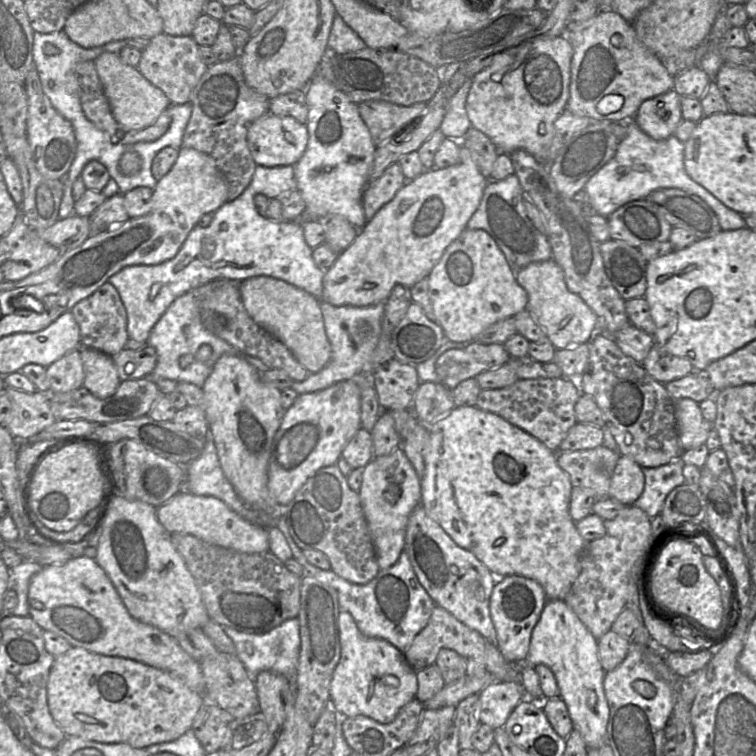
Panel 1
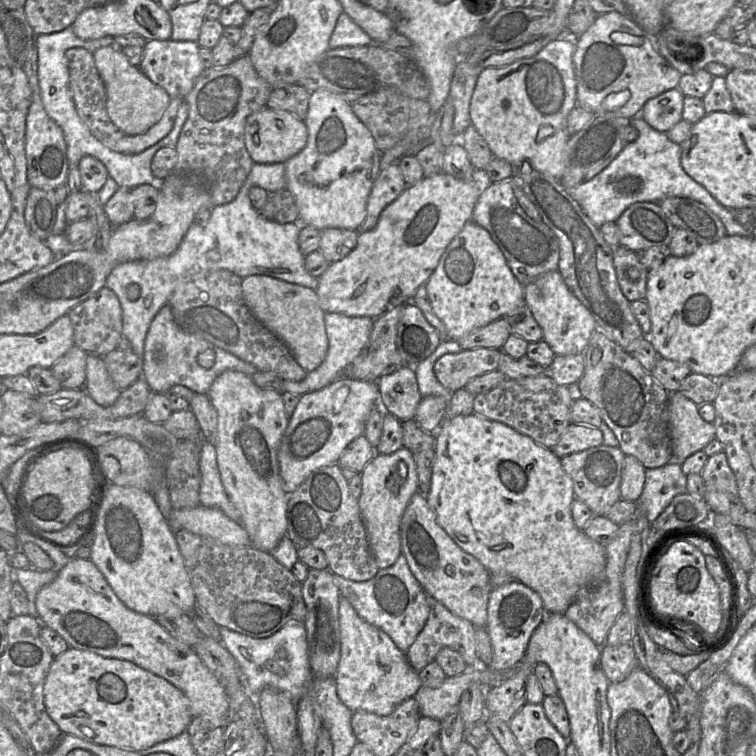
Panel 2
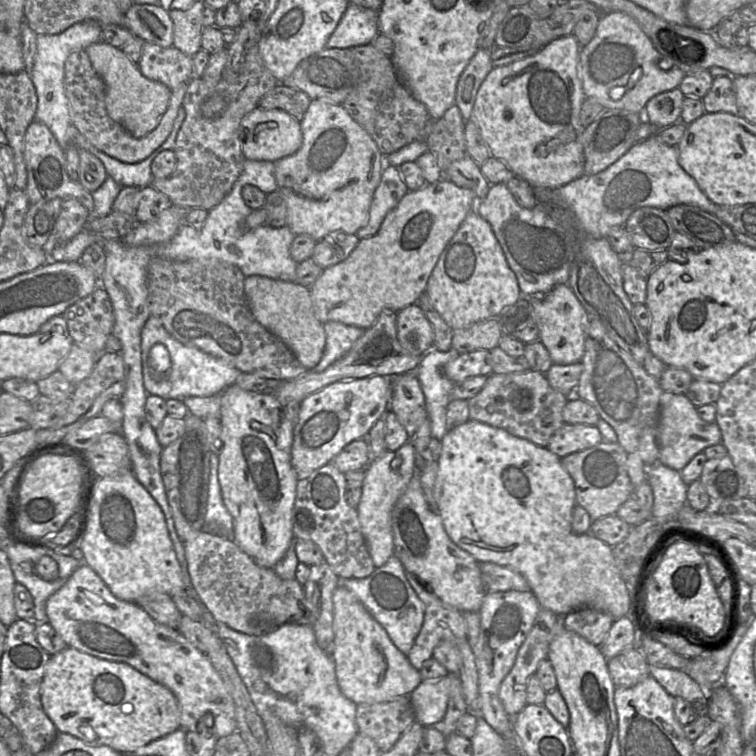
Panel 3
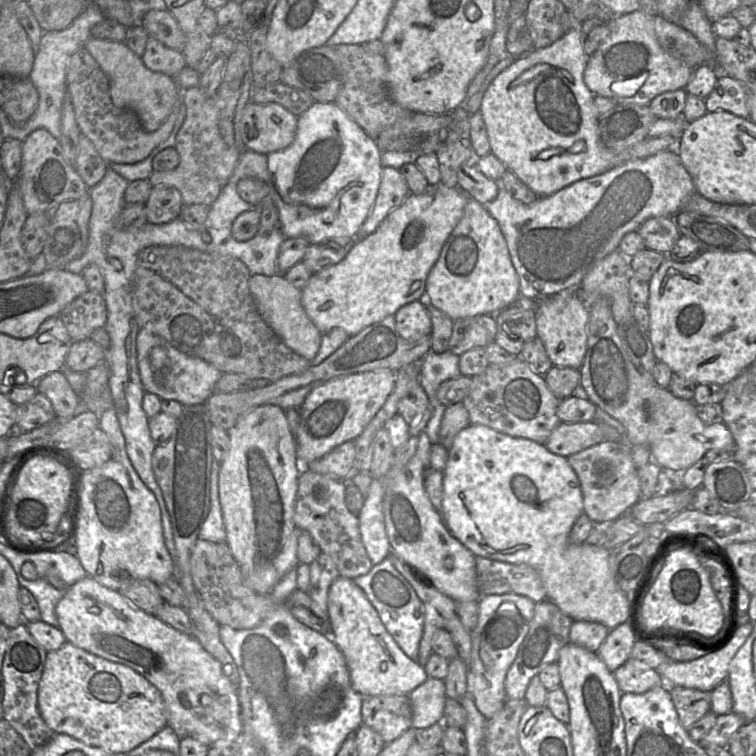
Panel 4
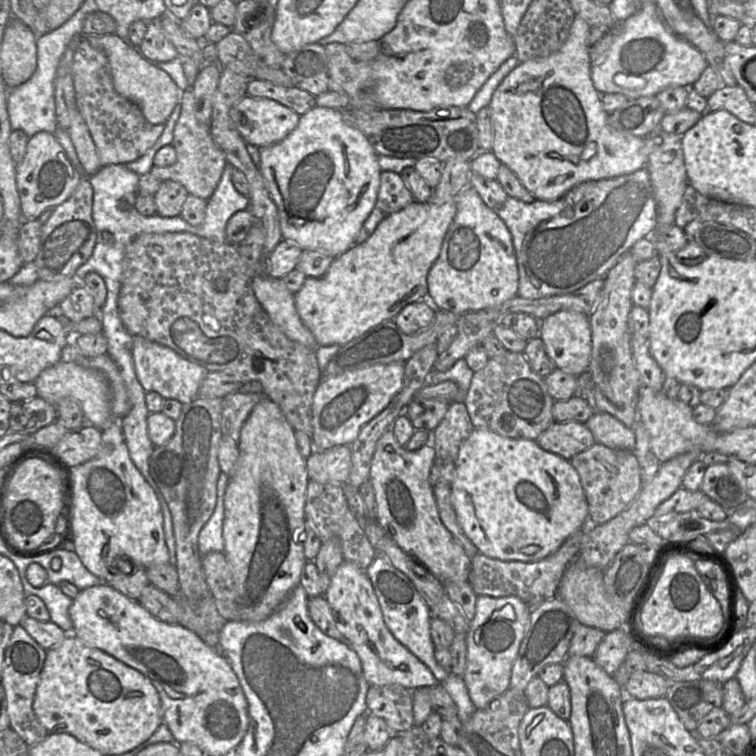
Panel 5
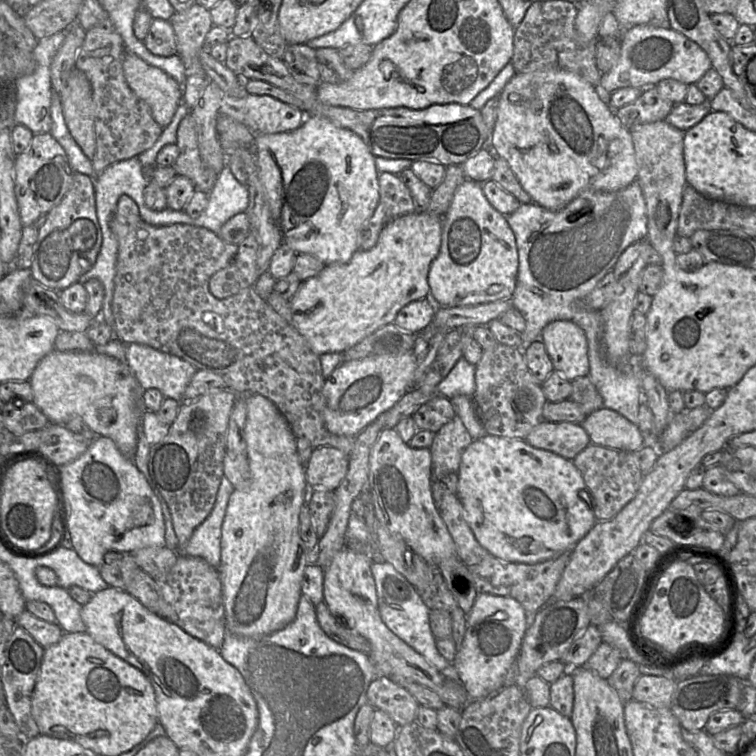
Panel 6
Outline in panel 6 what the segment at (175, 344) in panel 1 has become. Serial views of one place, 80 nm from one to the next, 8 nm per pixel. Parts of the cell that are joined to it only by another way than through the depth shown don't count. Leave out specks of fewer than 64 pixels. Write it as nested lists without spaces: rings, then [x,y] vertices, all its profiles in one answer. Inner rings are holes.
[[[140,343],[127,345],[126,359],[144,390],[158,389],[166,398],[180,402],[197,372],[185,360]]]

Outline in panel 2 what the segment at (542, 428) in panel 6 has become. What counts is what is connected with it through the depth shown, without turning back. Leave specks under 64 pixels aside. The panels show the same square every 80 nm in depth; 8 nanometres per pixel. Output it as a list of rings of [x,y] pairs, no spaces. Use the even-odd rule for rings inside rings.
[[[570,423],[552,448],[558,458],[578,453],[603,444],[601,430],[587,424]]]

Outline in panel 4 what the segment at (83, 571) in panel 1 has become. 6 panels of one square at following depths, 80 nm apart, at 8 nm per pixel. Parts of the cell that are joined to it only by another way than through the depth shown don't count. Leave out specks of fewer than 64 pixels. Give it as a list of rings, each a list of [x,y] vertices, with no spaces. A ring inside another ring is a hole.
[[[86,576],[70,586],[58,602],[55,613],[67,642],[106,660],[121,663],[144,676],[161,693],[168,713],[168,726],[177,736],[194,738],[208,747],[236,746],[243,724],[237,687],[229,681],[220,663],[191,635],[184,634],[134,606],[128,599]]]

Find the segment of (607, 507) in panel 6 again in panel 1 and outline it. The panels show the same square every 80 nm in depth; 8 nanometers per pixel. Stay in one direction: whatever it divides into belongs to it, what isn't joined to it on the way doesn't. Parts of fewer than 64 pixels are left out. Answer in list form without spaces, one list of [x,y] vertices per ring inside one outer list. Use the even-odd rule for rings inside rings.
[[[604,446],[573,452],[557,452],[556,461],[559,467],[569,476],[572,487],[588,488],[595,492],[598,499],[608,497],[610,480],[621,455]]]

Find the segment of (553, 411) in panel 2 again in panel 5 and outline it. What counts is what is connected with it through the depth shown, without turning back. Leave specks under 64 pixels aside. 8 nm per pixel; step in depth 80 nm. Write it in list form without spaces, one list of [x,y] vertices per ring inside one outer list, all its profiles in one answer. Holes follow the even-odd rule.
[[[510,352],[488,359],[485,367],[473,374],[463,401],[474,429],[489,430],[511,439],[535,441],[553,422],[550,396],[545,378],[536,374],[523,352]]]

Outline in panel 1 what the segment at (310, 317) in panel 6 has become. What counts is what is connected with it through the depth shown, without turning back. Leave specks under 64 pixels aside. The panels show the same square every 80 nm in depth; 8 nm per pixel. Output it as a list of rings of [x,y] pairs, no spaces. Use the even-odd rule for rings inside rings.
[[[463,145],[456,165],[425,170],[415,179],[406,181],[395,197],[366,223],[354,242],[325,271],[321,301],[334,306],[371,306],[385,303],[395,285],[410,289],[422,279],[427,279],[448,246],[466,229],[480,204],[488,181],[478,169],[470,150]]]

